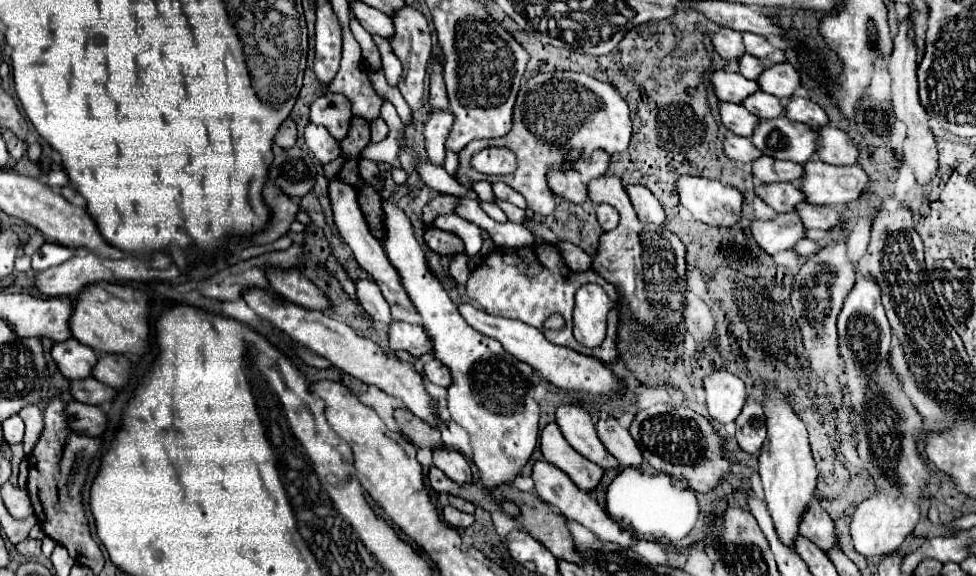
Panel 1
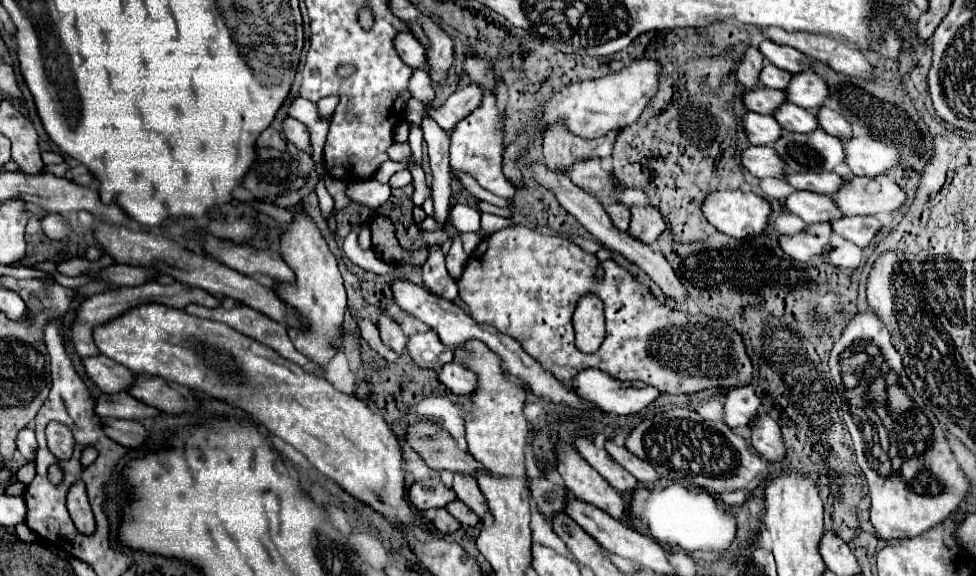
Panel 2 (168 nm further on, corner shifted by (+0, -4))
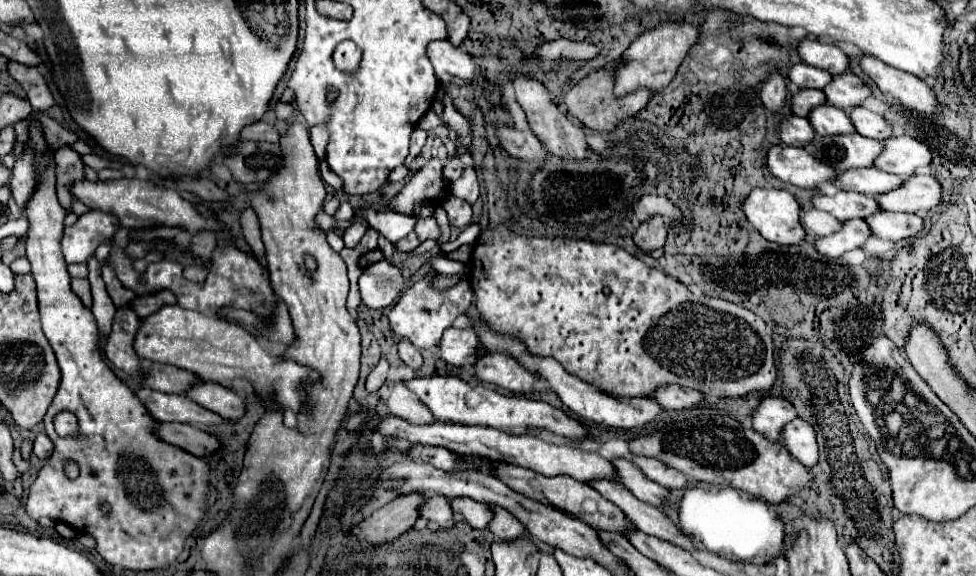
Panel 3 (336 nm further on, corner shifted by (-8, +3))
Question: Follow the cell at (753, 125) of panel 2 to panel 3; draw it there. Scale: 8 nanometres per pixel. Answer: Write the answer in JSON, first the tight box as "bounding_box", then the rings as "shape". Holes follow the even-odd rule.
{"bounding_box":[778,114,814,146],"shape":[[[786,114],[778,126],[778,138],[790,146],[806,146],[814,138],[814,130],[806,118]]]}

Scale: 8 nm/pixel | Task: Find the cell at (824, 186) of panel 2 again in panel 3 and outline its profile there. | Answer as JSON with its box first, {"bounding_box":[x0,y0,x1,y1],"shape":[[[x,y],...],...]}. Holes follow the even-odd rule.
{"bounding_box":[832,166,902,194],"shape":[[[874,166],[864,168],[864,170],[842,170],[836,172],[836,178],[832,180],[832,184],[838,190],[852,190],[852,192],[860,192],[860,194],[884,194],[890,192],[894,188],[898,188],[902,184],[900,176],[894,174],[886,174],[876,170]]]}

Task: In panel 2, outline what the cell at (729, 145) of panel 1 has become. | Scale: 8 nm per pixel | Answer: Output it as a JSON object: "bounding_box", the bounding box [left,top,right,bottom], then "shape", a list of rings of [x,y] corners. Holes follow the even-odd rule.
{"bounding_box":[742,147,788,179],"shape":[[[748,147],[742,153],[742,165],[758,179],[778,177],[784,179],[788,173],[788,165],[774,151],[774,147]]]}

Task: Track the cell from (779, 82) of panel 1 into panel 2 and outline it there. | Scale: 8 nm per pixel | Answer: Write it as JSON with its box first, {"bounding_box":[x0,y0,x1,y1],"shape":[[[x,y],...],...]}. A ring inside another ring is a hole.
{"bounding_box":[786,71,830,111],"shape":[[[810,71],[810,73],[796,73],[786,93],[788,93],[788,101],[804,109],[818,111],[824,105],[824,101],[830,97],[830,87],[826,85],[824,79],[820,79],[816,73]]]}

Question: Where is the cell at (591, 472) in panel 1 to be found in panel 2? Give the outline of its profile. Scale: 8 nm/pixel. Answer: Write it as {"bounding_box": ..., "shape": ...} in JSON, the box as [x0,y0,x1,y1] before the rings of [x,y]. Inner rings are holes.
{"bounding_box":[556,443,626,521],"shape":[[[558,443],[556,449],[558,455],[558,473],[564,481],[564,485],[580,499],[586,501],[590,505],[600,507],[602,511],[606,511],[608,515],[612,515],[614,519],[626,521],[626,503],[622,499],[622,495],[612,489],[604,477],[592,469],[578,453],[574,447],[570,445],[562,445]]]}

